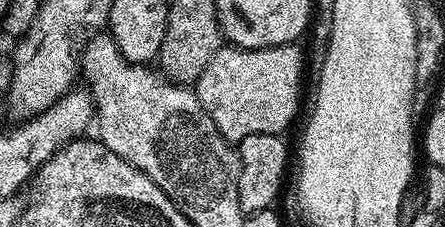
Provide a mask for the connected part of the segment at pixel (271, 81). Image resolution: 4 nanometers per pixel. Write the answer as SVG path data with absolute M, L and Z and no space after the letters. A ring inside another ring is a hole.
M296 43L283 44L276 48L239 48L236 46L223 46L215 54L215 58L211 58L211 62L207 62L207 66L203 70L203 74L198 76L195 81L195 91L198 97L201 99L201 105L207 110L207 114L211 114L211 118L215 122L215 126L220 132L225 135L226 141L240 142L243 138L247 138L247 134L271 134L276 132L278 134L284 133L284 128L288 126L293 120L293 115L296 114L297 108L299 112L299 102L297 106L297 95L302 95L303 86L301 90L301 71L306 71L307 68L307 56L297 49Z

